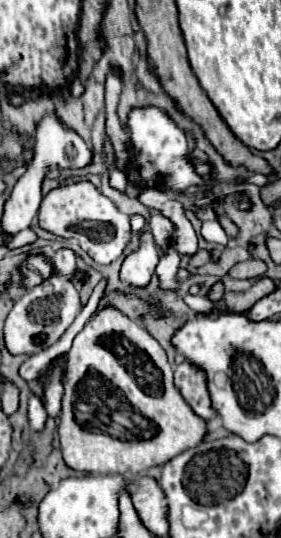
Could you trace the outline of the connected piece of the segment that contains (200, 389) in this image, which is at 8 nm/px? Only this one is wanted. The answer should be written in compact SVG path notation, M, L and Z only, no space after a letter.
M187 361L179 363L175 367L175 387L179 389L179 393L185 397L185 401L193 407L193 411L199 417L209 421L215 415L215 411L211 407L205 375L197 367L193 367Z

